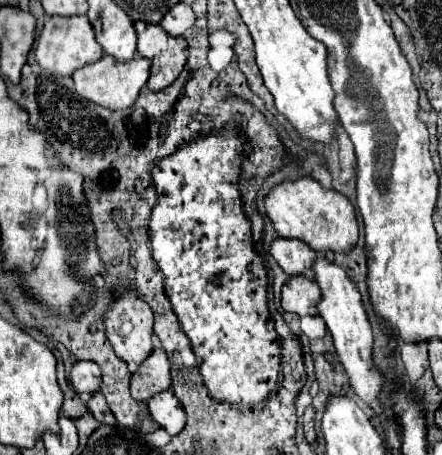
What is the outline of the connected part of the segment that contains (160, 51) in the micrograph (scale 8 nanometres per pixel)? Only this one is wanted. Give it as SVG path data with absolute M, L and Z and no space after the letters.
M135 23L137 31L137 53L151 59L151 77L147 81L149 91L161 91L173 83L185 67L185 47L183 37L171 37L161 25Z

